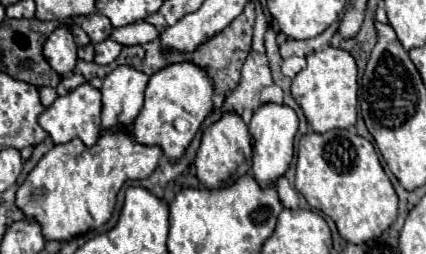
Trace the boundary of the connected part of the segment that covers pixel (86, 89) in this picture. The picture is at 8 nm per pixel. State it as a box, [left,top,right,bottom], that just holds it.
[39,83,101,147]

